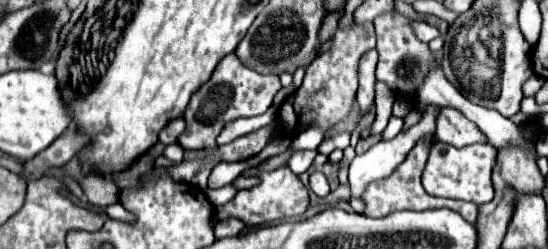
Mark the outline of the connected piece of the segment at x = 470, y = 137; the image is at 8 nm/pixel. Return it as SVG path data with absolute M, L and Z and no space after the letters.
M441 107L437 113L437 129L435 129L435 139L449 143L453 147L465 147L471 143L483 143L487 141L481 129L469 121L461 111Z

